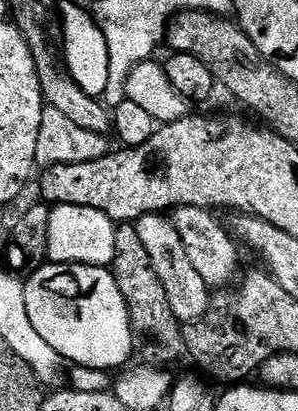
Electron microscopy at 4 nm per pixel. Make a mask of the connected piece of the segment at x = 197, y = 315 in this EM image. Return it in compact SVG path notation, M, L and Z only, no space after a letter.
M162 214L145 216L136 222L140 242L152 258L152 266L156 275L160 277L160 286L164 286L164 294L168 294L168 303L172 306L172 314L183 322L193 322L201 318L210 308L212 289L206 285L204 278L200 278L196 266L188 258L188 250L184 248L184 242L180 240L180 234L176 230L173 219Z

